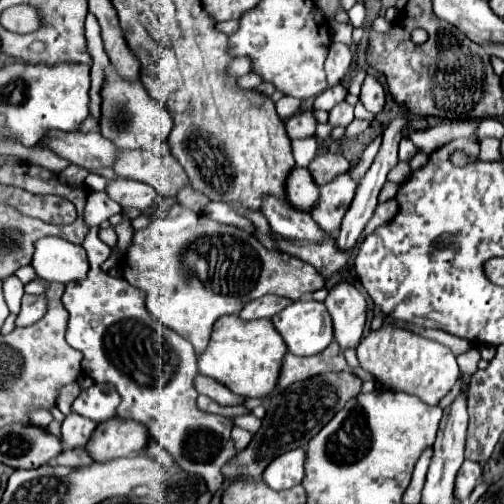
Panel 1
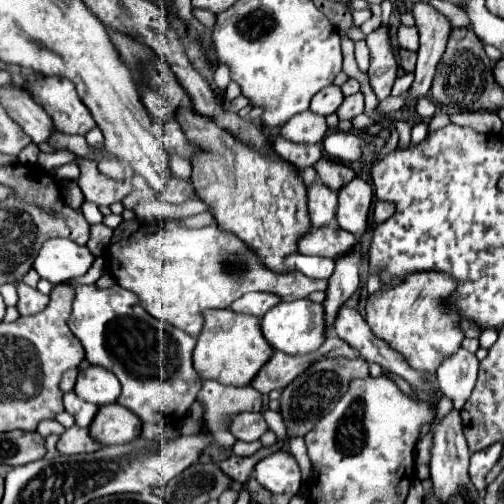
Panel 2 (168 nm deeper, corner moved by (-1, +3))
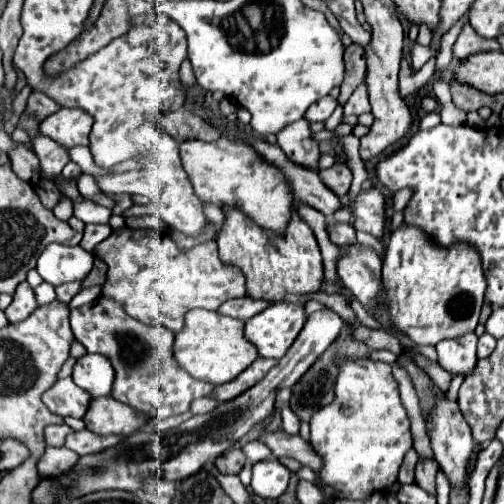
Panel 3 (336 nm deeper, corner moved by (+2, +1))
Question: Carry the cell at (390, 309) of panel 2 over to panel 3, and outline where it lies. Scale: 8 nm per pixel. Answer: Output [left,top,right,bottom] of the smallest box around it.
[382,224,486,346]

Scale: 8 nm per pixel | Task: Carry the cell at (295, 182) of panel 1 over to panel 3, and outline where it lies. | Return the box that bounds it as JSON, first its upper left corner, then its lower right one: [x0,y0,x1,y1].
[328,224,356,248]

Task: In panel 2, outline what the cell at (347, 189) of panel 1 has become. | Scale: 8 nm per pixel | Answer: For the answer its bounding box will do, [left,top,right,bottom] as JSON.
[335,176,373,234]

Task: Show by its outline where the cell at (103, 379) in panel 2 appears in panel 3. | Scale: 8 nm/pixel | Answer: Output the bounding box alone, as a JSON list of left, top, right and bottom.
[72,354,114,398]

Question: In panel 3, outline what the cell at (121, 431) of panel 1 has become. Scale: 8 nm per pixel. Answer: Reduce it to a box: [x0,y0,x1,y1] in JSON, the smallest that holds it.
[84,396,148,436]

